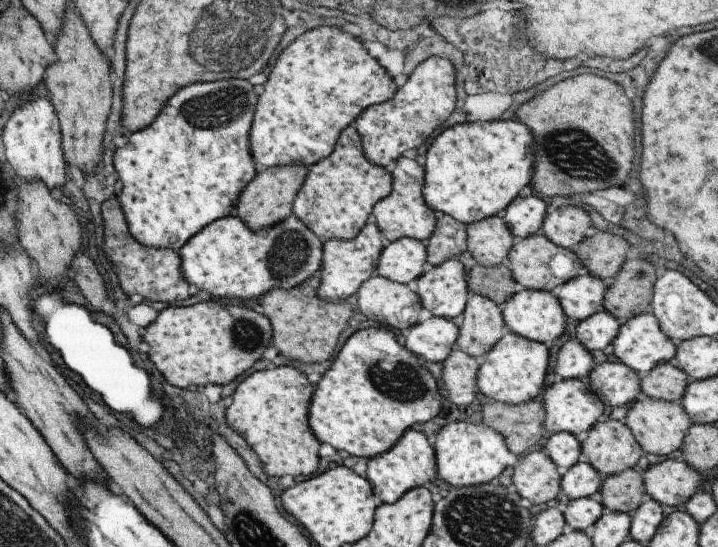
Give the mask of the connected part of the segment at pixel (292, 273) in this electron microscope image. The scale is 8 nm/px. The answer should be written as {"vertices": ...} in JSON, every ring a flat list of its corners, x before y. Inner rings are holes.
{"vertices":[[291,214,286,220,262,230,250,230,240,220,240,216,228,215,215,220,194,234,179,252,182,260,182,276,194,291,204,290,218,300,224,296,250,300,250,298,261,298,274,288,290,290,295,286,300,286,312,275,317,275,322,268,324,244,294,214]]}

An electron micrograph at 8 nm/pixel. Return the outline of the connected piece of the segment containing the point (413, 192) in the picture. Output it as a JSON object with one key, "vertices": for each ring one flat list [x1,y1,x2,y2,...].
{"vertices":[[400,157,396,160,396,166,392,174,392,192,374,206,374,216,378,228,385,236,387,242,394,242,402,237,410,237,418,240,430,238,436,228,435,211,424,200,424,166,416,159]]}

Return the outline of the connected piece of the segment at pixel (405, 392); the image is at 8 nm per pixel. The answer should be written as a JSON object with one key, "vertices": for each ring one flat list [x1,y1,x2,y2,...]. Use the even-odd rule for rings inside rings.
{"vertices":[[370,327,357,331,344,342,336,360,316,384,310,400,308,424,321,443,326,442,337,451,346,450,352,456,371,459,388,452,412,424,428,422,438,416,441,399,438,383,426,368,426,362,408,352,389,329]]}

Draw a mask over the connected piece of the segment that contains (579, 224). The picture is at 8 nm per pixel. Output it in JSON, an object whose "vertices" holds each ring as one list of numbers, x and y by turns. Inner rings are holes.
{"vertices":[[566,205,549,211,540,233,554,244,567,249,580,244,592,231,592,220,588,212,582,207]]}

